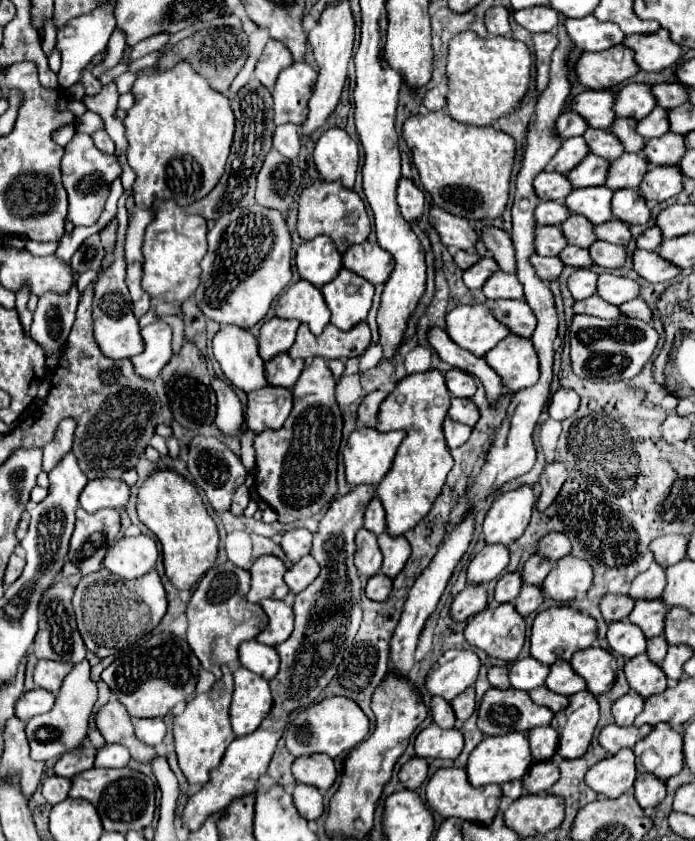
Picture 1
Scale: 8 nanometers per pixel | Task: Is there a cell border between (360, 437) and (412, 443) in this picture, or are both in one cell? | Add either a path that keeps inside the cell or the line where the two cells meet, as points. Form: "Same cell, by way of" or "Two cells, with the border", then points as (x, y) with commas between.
Two cells, with the border (375, 488), (390, 472), (399, 444), (401, 444), (406, 436), (404, 430), (380, 432), (376, 428)

